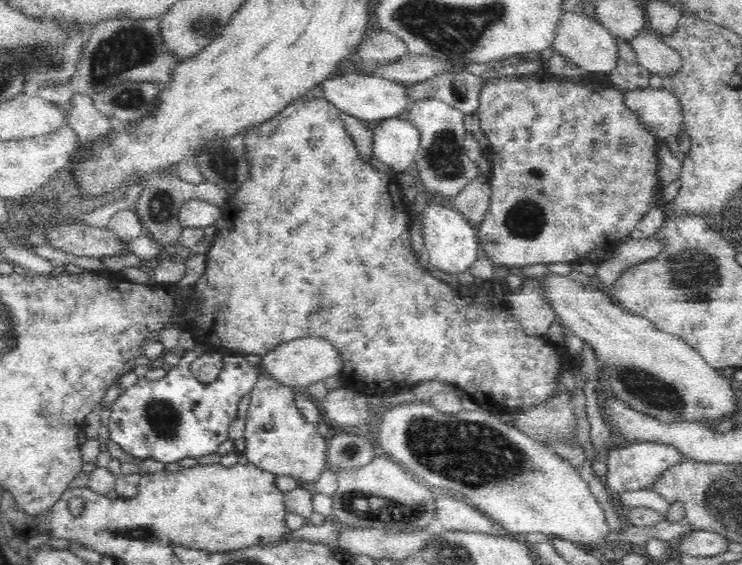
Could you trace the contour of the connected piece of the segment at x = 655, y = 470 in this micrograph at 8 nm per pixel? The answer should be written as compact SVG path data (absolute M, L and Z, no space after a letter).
M631 444L626 447L617 447L617 449L612 449L608 451L608 454L605 456L607 461L607 473L604 476L604 483L607 487L607 490L611 493L622 493L625 490L638 490L648 488L649 484L655 480L655 478L671 464L678 462L679 460L688 458L683 458L680 452L673 448L673 446L666 446L665 444Z

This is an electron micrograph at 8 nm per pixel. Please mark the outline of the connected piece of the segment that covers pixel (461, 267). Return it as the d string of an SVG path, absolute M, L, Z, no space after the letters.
M431 203L425 207L423 220L423 239L428 250L427 262L434 269L450 277L458 277L460 274L471 272L472 266L481 258L481 247L477 228L472 226L459 212Z

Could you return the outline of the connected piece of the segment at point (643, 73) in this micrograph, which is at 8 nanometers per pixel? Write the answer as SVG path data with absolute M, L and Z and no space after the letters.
M618 38L618 43L620 43L620 62L609 73L609 80L625 92L646 90L650 86L651 72L642 68L636 52L628 41Z

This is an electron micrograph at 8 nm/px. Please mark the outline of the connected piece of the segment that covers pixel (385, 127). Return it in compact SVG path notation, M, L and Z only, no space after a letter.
M392 117L372 126L374 157L390 166L392 174L414 166L422 140L420 129L407 119Z

